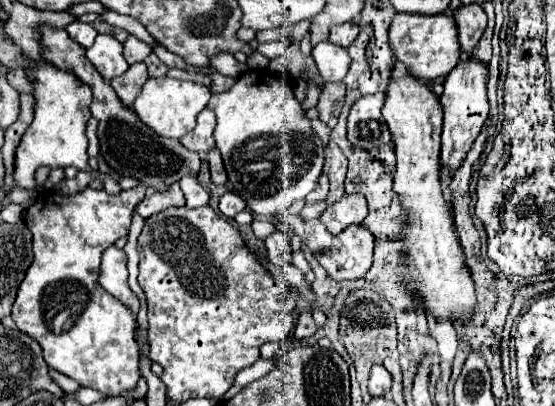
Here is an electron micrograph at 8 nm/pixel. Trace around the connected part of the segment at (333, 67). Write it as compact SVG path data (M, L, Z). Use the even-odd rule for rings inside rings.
M322 42L312 50L312 58L320 70L324 82L340 82L350 66L350 56L346 48L336 46L332 42Z

